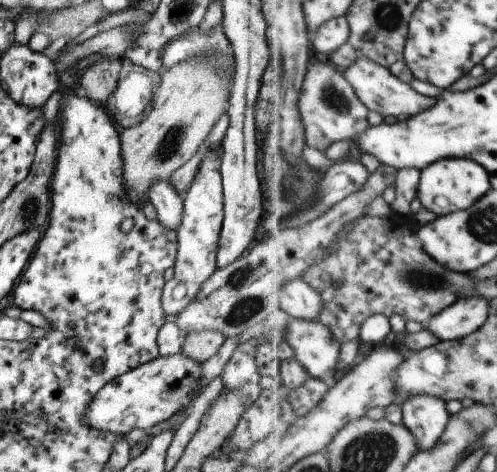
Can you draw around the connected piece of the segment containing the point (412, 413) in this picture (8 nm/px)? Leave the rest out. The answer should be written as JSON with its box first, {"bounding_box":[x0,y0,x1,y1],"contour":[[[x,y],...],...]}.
{"bounding_box":[403,394,452,450],"contour":[[[430,394],[408,396],[408,402],[403,407],[403,422],[416,434],[420,449],[434,450],[452,418],[449,402],[442,398],[434,398]]]}

